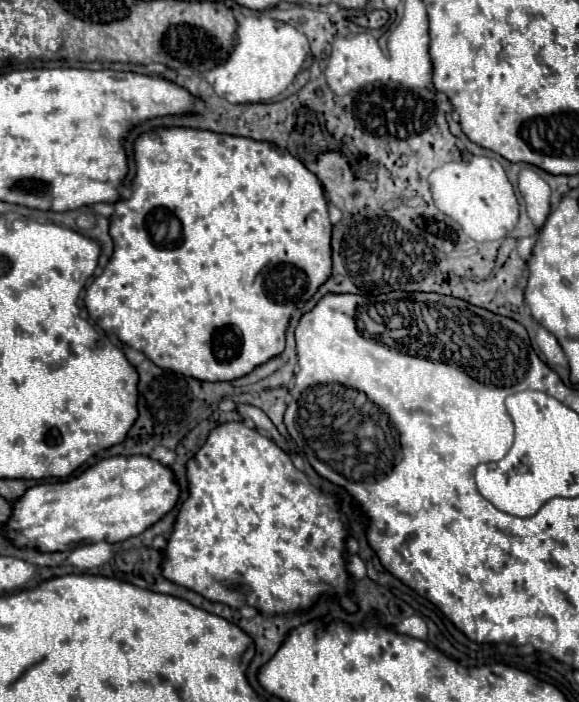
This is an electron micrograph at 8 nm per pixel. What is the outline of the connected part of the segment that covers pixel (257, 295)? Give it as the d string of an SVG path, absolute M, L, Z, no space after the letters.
M155 128L143 132L133 142L133 154L137 166L131 182L133 194L127 200L117 200L115 212L111 214L109 234L113 238L113 256L103 268L103 274L94 277L85 288L83 302L91 320L105 332L115 334L123 344L143 352L159 368L175 370L203 382L225 382L249 374L259 364L283 352L285 330L293 310L299 302L309 300L331 274L331 222L317 176L287 150L279 150L269 142L197 128Z

